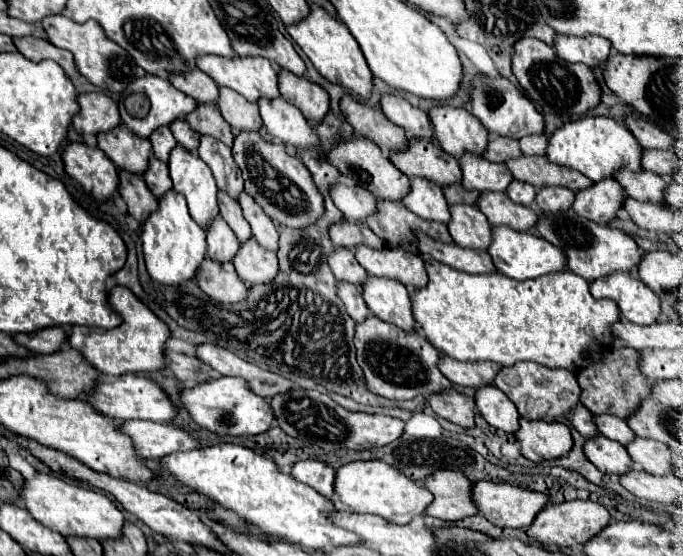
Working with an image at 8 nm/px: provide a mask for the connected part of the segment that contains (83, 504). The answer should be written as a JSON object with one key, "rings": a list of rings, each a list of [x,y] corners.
{"rings":[[[37,474],[33,480],[25,480],[21,500],[25,502],[27,510],[35,520],[39,520],[49,530],[59,532],[65,538],[79,536],[95,540],[117,540],[123,536],[123,514],[105,494],[67,484],[57,476]]]}

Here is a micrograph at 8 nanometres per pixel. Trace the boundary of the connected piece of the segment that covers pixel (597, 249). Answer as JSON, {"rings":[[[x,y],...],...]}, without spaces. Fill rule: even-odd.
{"rings":[[[567,210],[563,214],[539,212],[537,230],[539,230],[541,238],[563,248],[563,252],[567,254],[569,270],[573,270],[587,282],[595,282],[597,278],[603,278],[603,276],[609,276],[615,272],[635,272],[637,262],[641,262],[641,258],[643,258],[643,252],[639,250],[637,242],[629,234],[609,228],[609,226],[595,224],[591,220],[585,220],[585,218],[577,216],[573,210]]]}

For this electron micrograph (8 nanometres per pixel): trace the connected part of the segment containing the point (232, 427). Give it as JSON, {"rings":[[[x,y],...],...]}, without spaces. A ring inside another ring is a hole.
{"rings":[[[211,378],[195,388],[183,388],[179,392],[181,404],[187,408],[189,416],[201,428],[215,432],[217,436],[245,436],[245,434],[261,434],[271,428],[273,412],[269,404],[253,394],[241,378]]]}

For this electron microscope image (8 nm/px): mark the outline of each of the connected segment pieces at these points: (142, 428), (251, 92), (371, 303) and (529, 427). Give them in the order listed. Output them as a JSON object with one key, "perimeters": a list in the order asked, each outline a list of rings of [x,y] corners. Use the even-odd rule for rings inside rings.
{"perimeters":[[[[125,420],[119,424],[119,432],[127,434],[141,458],[163,458],[179,450],[197,448],[197,440],[187,432],[171,426],[145,420]]],[[[201,56],[197,58],[197,68],[219,86],[239,92],[249,102],[259,102],[261,98],[275,100],[279,96],[279,74],[265,58]]],[[[369,276],[363,284],[363,298],[369,310],[383,322],[395,324],[407,332],[417,332],[411,296],[401,282]]],[[[521,418],[521,428],[515,436],[521,444],[521,454],[533,462],[563,458],[573,448],[571,432],[561,422],[529,422]]]]}

